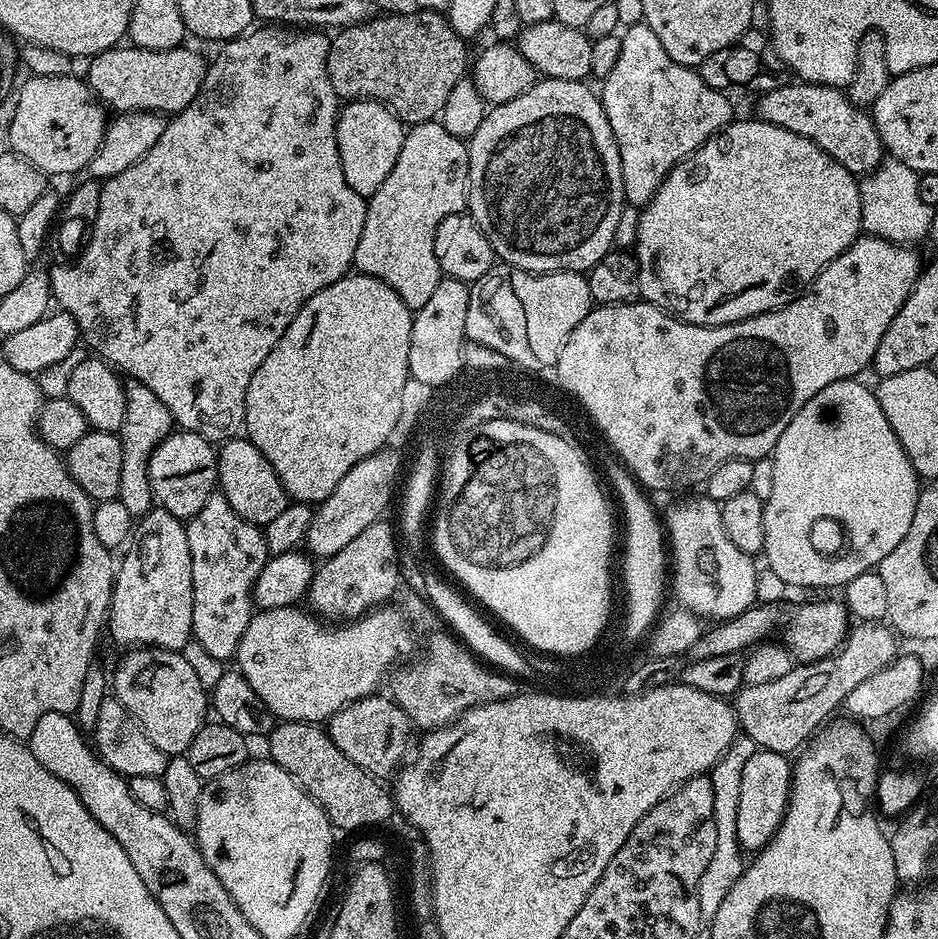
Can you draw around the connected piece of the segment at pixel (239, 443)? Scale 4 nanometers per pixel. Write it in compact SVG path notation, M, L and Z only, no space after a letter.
M246 438L226 440L219 445L216 458L216 479L218 491L226 498L230 510L238 514L246 522L257 526L267 526L286 510L290 497L282 486L278 474L274 474L274 466L266 462L262 450L254 446Z

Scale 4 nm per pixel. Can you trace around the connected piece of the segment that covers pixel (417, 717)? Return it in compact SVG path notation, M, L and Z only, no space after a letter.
M434 633L428 640L424 656L409 659L390 676L391 699L406 710L410 722L420 730L445 728L474 706L509 700L518 692L517 681L511 675L481 662L455 635L447 635Z

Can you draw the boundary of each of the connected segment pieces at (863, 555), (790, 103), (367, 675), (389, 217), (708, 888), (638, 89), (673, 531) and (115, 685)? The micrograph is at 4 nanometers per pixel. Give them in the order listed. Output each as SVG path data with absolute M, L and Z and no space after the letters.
M859 379L839 380L826 390L818 390L794 418L790 418L790 426L782 430L775 448L772 450L771 458L774 462L774 490L770 498L764 501L764 551L763 555L768 556L768 564L772 572L784 584L793 584L796 588L837 588L843 589L851 580L858 578L858 574L873 571L906 538L906 530L910 530L910 522L914 522L914 510L922 491L922 480L910 458L904 453L902 445L899 444L894 430L890 428L886 417L882 414L875 391L871 387L859 384Z
M780 82L769 92L760 92L755 115L767 124L782 126L782 130L790 130L814 142L850 173L867 174L874 171L885 159L886 153L871 115L849 102L847 91L825 84L795 83Z
M300 606L257 611L250 626L246 626L246 634L242 634L242 642L238 642L235 667L244 675L246 682L250 682L254 694L262 698L265 709L277 721L301 720L307 724L327 722L350 702L373 695L379 689L376 687L383 680L385 683L389 673L409 655L407 652L412 644L412 628L407 618L392 607L381 606L367 612L365 616L359 616L357 620L339 626L333 626L307 611L304 613Z
M427 120L424 124L411 125L404 133L404 141L402 142L402 154L398 154L398 162L394 162L394 170L390 170L390 175L386 178L386 182L382 182L382 186L378 186L378 190L373 196L367 197L366 203L366 222L362 226L362 238L358 238L358 250L354 250L354 258L352 263L355 271L362 276L373 276L382 282L386 282L386 286L390 286L390 290L394 290L394 294L398 294L398 298L402 298L402 302L406 302L406 306L410 309L421 308L426 306L426 302L434 294L434 289L438 286L438 282L442 278L440 267L438 266L438 258L434 254L434 238L438 230L438 222L442 222L442 218L446 218L455 212L463 213L466 208L468 199L468 146L467 143L458 138L454 138L454 134L450 134L436 120Z
M737 735L710 773L714 786L714 830L718 830L718 839L714 841L714 858L710 858L710 863L706 865L706 870L702 870L702 878L698 882L698 910L700 919L704 922L712 921L714 914L718 914L718 906L722 906L726 894L730 894L730 886L738 882L746 867L738 842L738 793L742 783L742 766L746 766L746 762L756 751L757 746L749 736Z
M635 24L623 29L620 41L622 50L618 53L618 62L614 62L614 70L610 70L610 74L603 77L604 89L599 89L598 95L618 146L625 201L629 205L643 206L650 202L658 186L662 186L672 167L682 163L713 134L731 124L734 113L725 93L706 86L695 67L674 62L674 58L666 54L662 42L658 42L658 34L654 34L654 30L650 30L648 24Z
M696 494L687 495L690 497L678 501L671 508L668 514L668 520L666 518L666 534L669 538L668 548L670 551L670 586L672 590L674 588L674 594L679 600L677 603L681 607L688 609L689 612L694 613L701 619L707 620L707 618L714 618L713 620L715 621L723 622L730 619L731 617L740 616L745 612L745 610L755 605L756 600L754 600L754 598L756 596L756 588L758 586L758 580L756 578L756 566L753 562L755 559L749 553L740 551L738 546L735 546L734 542L732 542L726 534L725 527L722 525L720 504L717 501L710 499L706 494L699 494L700 496L692 495Z
M137 646L123 653L120 665L110 676L110 688L114 698L142 726L146 738L158 746L165 756L185 755L194 742L194 734L210 716L210 696L198 682L194 666L186 662L183 651L171 652L165 648Z

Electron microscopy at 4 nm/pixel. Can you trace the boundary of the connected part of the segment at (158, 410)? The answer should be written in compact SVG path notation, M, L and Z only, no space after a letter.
M129 381L125 385L125 394L127 418L118 433L122 442L122 473L117 499L122 502L122 506L126 506L126 510L130 510L134 518L139 518L154 507L152 488L149 486L149 459L161 441L172 434L174 421L166 406L163 406L157 395L144 384Z

